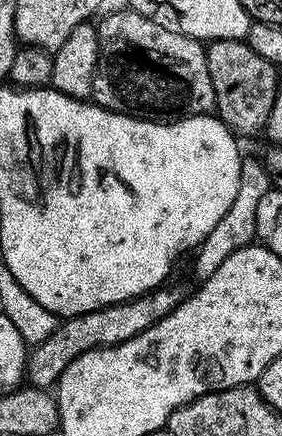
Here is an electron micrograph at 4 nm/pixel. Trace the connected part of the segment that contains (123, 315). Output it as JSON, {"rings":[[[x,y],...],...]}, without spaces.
{"rings":[[[162,285],[131,301],[122,301],[121,304],[107,305],[97,311],[66,318],[45,341],[30,348],[25,374],[28,384],[32,388],[52,388],[58,382],[61,372],[65,371],[65,367],[78,355],[105,346],[119,345],[135,338],[141,331],[147,330],[165,315],[171,314],[178,306],[175,301],[177,297],[169,297],[169,290]]]}

